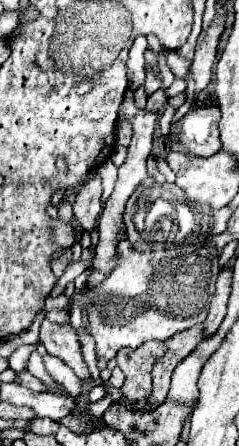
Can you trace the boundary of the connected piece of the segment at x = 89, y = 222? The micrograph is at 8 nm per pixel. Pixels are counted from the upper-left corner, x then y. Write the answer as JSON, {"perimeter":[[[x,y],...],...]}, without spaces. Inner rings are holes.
{"perimeter":[[[98,176],[94,180],[90,180],[86,186],[82,186],[80,192],[76,194],[76,200],[72,204],[74,218],[80,222],[82,230],[86,230],[86,232],[96,228],[98,216],[102,212],[100,198],[102,198],[102,184],[100,184]]]}

